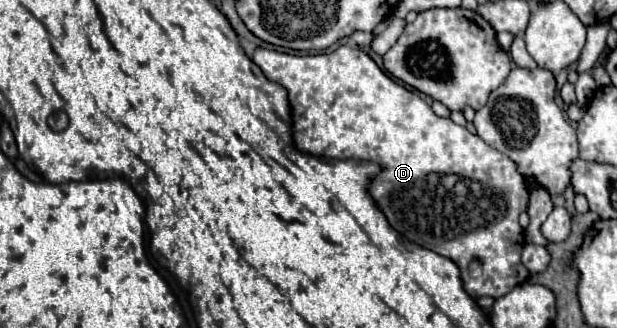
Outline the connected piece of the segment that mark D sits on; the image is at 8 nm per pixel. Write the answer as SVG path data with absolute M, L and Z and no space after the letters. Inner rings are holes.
M339 46L335 52L317 56L291 56L277 50L257 48L253 62L263 68L263 74L271 82L287 88L289 102L293 106L295 146L301 152L319 158L381 162L383 172L373 180L371 196L387 216L389 224L407 240L451 258L461 268L465 288L473 298L501 298L519 282L529 278L527 268L521 264L525 238L523 228L519 226L519 214L527 210L529 204L529 190L525 176L519 174L517 164L509 156L487 146L465 126L437 116L423 98L389 78L381 68L377 68L375 60L359 48ZM471 260L481 264L481 278L469 276L467 264Z

